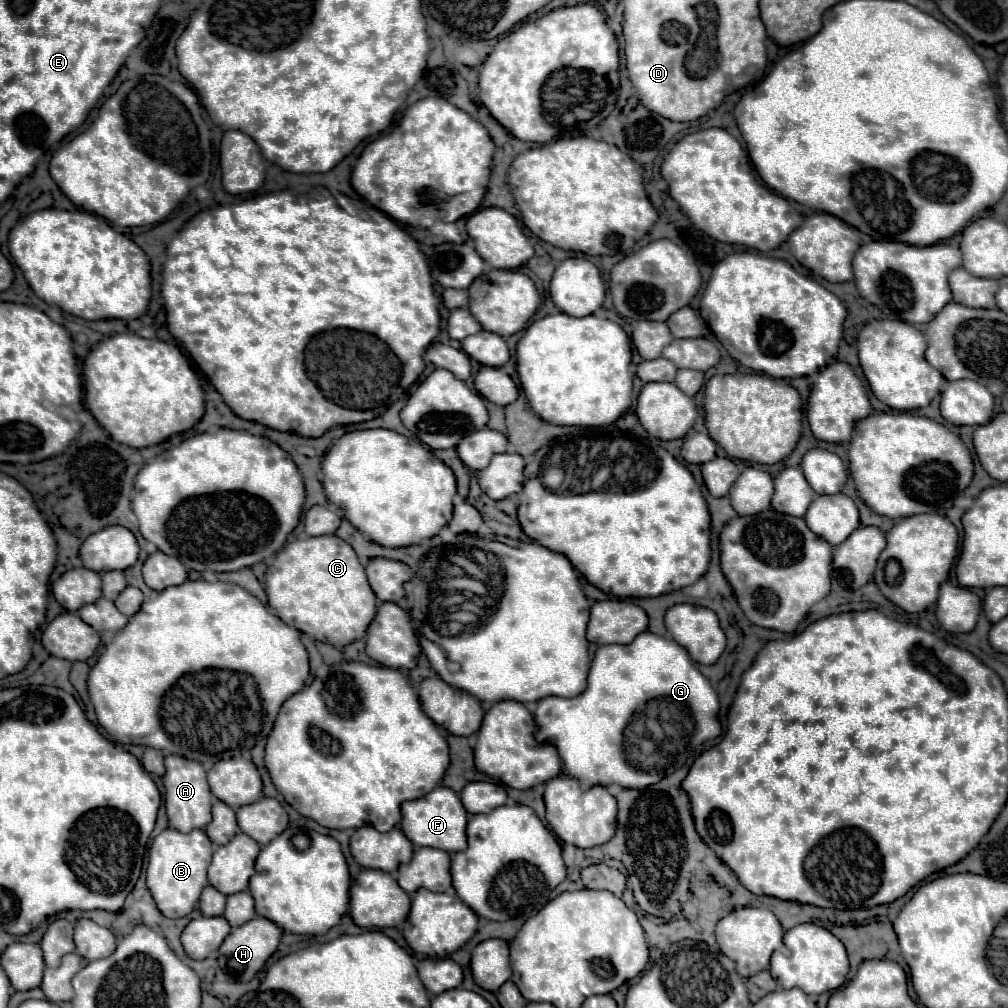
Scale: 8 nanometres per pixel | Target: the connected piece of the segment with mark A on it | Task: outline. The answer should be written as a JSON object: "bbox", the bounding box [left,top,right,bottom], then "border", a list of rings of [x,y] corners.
{"bbox":[165,756,211,832],"border":[[[165,756],[165,808],[169,824],[179,832],[191,832],[193,828],[205,828],[211,822],[211,792],[207,786],[205,770],[195,760],[185,760],[179,756]]]}

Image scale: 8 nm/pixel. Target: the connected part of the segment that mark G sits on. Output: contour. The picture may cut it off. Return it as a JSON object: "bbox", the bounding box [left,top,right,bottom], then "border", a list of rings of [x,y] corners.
{"bbox":[533,632,721,788],"border":[[[641,632],[629,644],[605,644],[597,648],[589,670],[589,684],[583,694],[575,698],[547,696],[539,700],[533,714],[537,722],[535,738],[557,748],[567,774],[577,778],[583,788],[609,784],[647,788],[675,768],[679,752],[687,748],[687,742],[705,744],[721,734],[717,710],[717,692],[693,664],[687,650],[665,636]]]}

